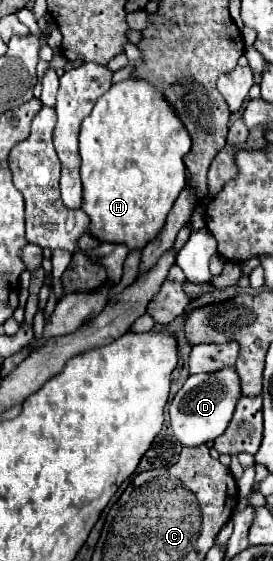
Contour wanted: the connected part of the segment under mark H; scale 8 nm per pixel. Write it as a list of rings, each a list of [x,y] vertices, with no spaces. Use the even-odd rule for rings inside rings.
[[[126,79],[112,85],[82,121],[80,129],[82,211],[90,217],[88,233],[102,243],[124,243],[130,251],[144,249],[162,231],[172,203],[186,185],[186,167],[182,159],[188,151],[188,131],[180,127],[180,119],[172,115],[172,107],[152,91],[150,83],[144,83],[144,79]]]

